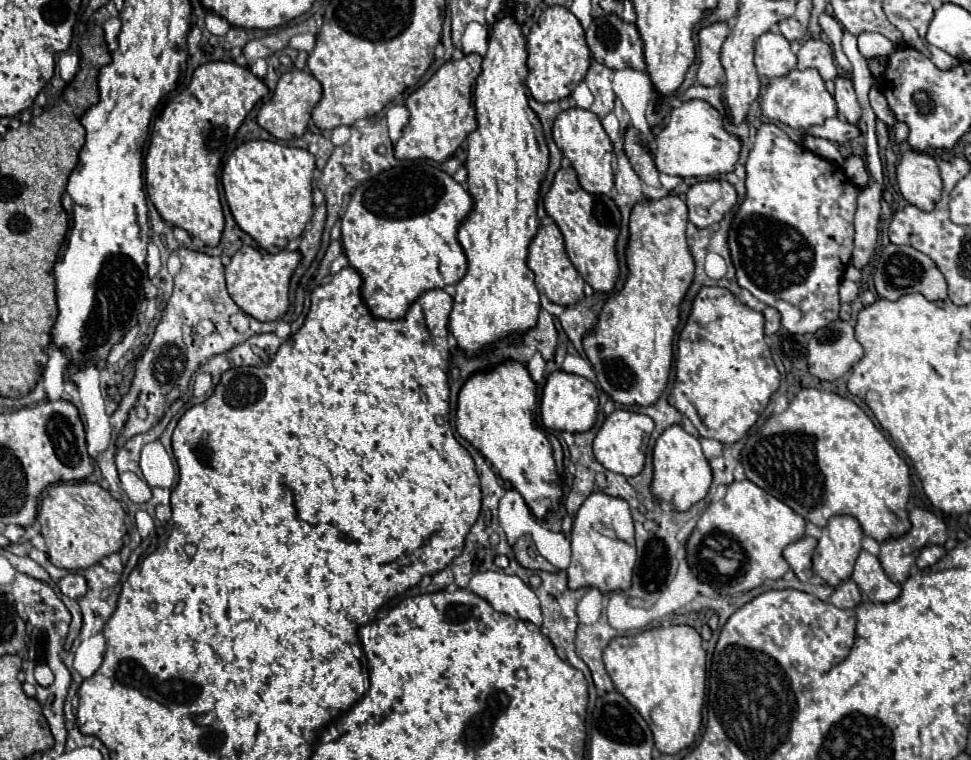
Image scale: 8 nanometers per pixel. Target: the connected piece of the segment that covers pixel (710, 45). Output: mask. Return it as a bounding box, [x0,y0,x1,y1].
[697,22,729,86]

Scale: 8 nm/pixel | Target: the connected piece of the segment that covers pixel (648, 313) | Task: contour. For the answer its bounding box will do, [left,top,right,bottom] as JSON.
[583,192,695,406]

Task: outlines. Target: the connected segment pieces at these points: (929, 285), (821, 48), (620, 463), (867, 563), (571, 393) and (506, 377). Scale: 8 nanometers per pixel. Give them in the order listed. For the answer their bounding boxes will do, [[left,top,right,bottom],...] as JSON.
[[875,244,947,300],[797,38,837,80],[593,408,653,476],[853,550,901,602],[541,370,597,432],[457,360,561,518]]

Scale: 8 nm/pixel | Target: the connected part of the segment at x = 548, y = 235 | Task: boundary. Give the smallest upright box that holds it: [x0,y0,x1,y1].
[527,224,585,306]

